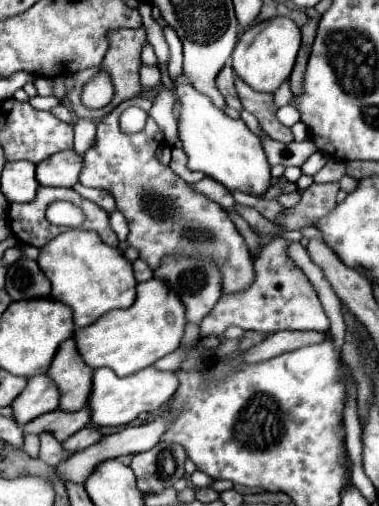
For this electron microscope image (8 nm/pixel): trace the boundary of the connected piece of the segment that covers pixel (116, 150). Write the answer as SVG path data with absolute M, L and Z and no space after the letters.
M129 101L121 103L97 125L97 137L85 153L79 183L109 189L113 193L117 209L129 223L129 247L135 247L139 251L139 259L143 259L153 271L171 255L197 259L209 257L219 265L223 295L247 289L255 279L253 259L231 217L219 207L219 203L195 191L157 159L157 149L165 143L165 135L153 117L147 117L147 125L139 133L121 131L119 115L127 107Z

